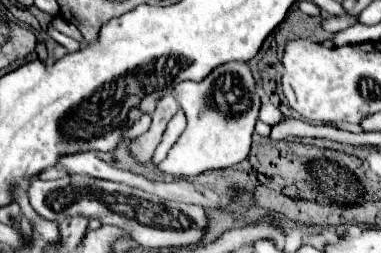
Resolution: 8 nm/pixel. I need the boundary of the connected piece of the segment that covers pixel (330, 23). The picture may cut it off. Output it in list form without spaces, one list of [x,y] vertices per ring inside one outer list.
[[[328,17],[324,21],[324,29],[330,33],[338,33],[338,31],[342,31],[354,23],[356,23],[356,19],[352,19],[352,17]]]

